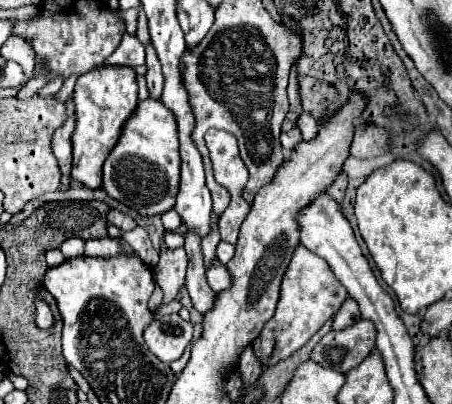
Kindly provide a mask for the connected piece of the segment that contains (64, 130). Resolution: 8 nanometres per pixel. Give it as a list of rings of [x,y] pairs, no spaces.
[[[73,96],[66,103],[67,116],[66,123],[58,127],[52,135],[52,153],[58,159],[58,167],[62,175],[70,175],[70,163],[72,163],[72,147],[70,147],[70,135],[75,127],[75,109]]]

